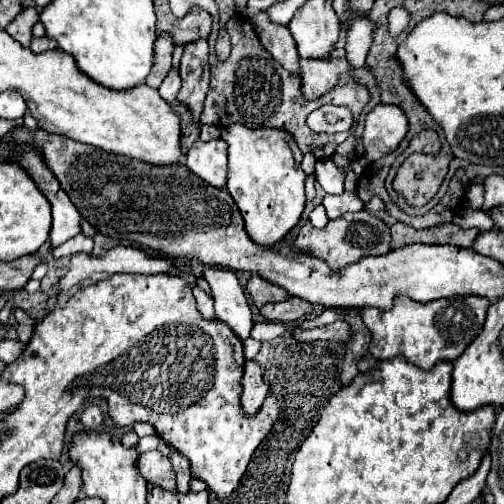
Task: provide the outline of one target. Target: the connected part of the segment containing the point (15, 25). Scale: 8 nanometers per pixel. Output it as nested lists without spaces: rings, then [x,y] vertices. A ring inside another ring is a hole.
[[[28,6],[24,8],[6,28],[6,32],[16,40],[20,42],[24,48],[30,46],[30,40],[32,40],[32,26],[38,22],[38,10],[34,6]]]

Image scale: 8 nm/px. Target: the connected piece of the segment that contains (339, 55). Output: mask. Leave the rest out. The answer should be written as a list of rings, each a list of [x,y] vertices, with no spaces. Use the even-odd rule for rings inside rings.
[[[340,24],[340,38],[328,58],[300,58],[302,68],[302,94],[308,100],[316,100],[334,88],[338,76],[348,70],[348,60],[344,52],[348,26]]]

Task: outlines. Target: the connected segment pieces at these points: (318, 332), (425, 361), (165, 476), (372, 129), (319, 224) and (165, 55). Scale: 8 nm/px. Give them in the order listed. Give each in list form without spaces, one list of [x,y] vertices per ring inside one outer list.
[[[338,320],[338,322],[332,322],[328,326],[318,326],[318,328],[312,328],[312,330],[292,330],[292,336],[296,340],[302,340],[302,342],[310,342],[310,340],[334,340],[334,342],[342,342],[346,340],[346,336],[350,336],[350,328],[346,326],[344,320]]]
[[[396,296],[394,306],[390,310],[364,308],[362,320],[372,332],[370,354],[378,360],[404,356],[408,362],[416,364],[422,370],[430,370],[438,360],[452,362],[466,350],[466,344],[470,344],[474,336],[478,336],[478,332],[482,330],[488,306],[490,302],[478,296],[442,298],[424,304],[408,296]]]
[[[158,450],[144,452],[138,460],[138,470],[154,486],[160,486],[168,492],[176,492],[176,474],[172,470],[172,464]]]
[[[378,104],[372,112],[366,116],[364,126],[364,148],[366,148],[366,160],[376,162],[378,158],[394,152],[402,138],[408,132],[408,120],[406,114],[398,106],[386,106]]]
[[[322,204],[316,206],[316,208],[310,212],[310,224],[312,224],[314,228],[324,228],[324,226],[328,224],[328,216],[326,216],[326,210],[324,210]]]
[[[164,34],[164,36],[160,36],[156,40],[156,46],[154,46],[154,66],[152,66],[150,74],[144,80],[150,88],[158,88],[162,84],[162,80],[166,78],[166,74],[170,72],[172,48],[174,48],[174,44],[170,44],[170,36]]]

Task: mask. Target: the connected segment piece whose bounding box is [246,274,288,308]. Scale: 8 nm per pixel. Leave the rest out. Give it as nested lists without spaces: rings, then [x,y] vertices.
[[[254,274],[254,276],[248,280],[246,290],[248,290],[248,294],[252,296],[254,306],[258,306],[258,308],[260,308],[262,304],[282,302],[282,300],[288,298],[288,294],[286,294],[284,288],[280,288],[280,286],[272,284],[272,282],[264,280],[264,278],[260,278],[258,274]]]

